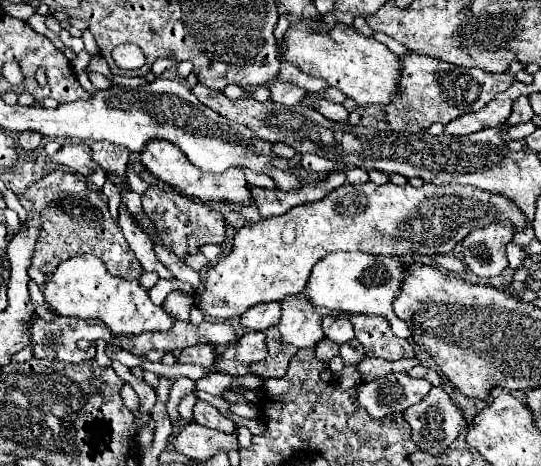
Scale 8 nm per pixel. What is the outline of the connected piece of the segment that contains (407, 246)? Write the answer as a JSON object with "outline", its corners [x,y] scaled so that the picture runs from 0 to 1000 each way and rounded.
{"outline":[[[678,388],[675,397],[630,397],[627,406],[612,410],[608,418],[601,418],[593,431],[564,436],[564,440],[553,440],[553,444],[534,448],[534,453],[523,457],[523,461],[494,466],[494,470],[482,470],[479,479],[464,479],[464,483],[457,479],[453,487],[438,491],[438,500],[434,500],[434,509],[431,509],[427,539],[423,539],[416,552],[409,552],[397,569],[386,573],[383,594],[379,594],[379,607],[375,607],[375,629],[368,629],[368,633],[360,637],[360,650],[357,650],[357,655],[360,655],[364,663],[372,663],[375,676],[394,680],[394,685],[412,685],[412,689],[416,689],[416,685],[427,685],[427,680],[442,680],[442,672],[453,672],[453,667],[457,667],[460,659],[468,659],[468,655],[501,650],[501,646],[519,646],[519,637],[527,637],[527,633],[545,633],[545,629],[560,624],[560,620],[564,620],[564,607],[567,607],[567,599],[571,599],[571,590],[575,590],[579,569],[582,569],[593,552],[601,552],[604,543],[616,543],[616,539],[671,539],[671,543],[726,547],[726,552],[745,552],[745,547],[793,547],[793,552],[797,552],[797,547],[823,547],[823,543],[830,543],[830,539],[841,530],[841,521],[848,521],[848,517],[863,504],[863,496],[871,496],[871,491],[863,491],[863,474],[871,470],[871,461],[874,461],[874,470],[882,474],[882,483],[900,483],[900,479],[908,479],[908,474],[945,470],[945,479],[952,483],[952,491],[967,491],[967,457],[959,457],[959,444],[952,444],[948,431],[937,431],[937,423],[922,423],[922,418],[911,418],[911,414],[900,414],[900,410],[885,410],[885,406],[867,401],[867,397],[863,397],[863,401],[856,401],[856,397],[811,397],[811,401],[804,401],[804,397],[789,393],[789,397],[774,401],[774,406],[767,406],[767,401],[760,401],[760,397],[741,397],[741,401],[734,401],[734,397],[726,397],[726,393],[693,397],[693,393],[686,393],[686,388]]]}

